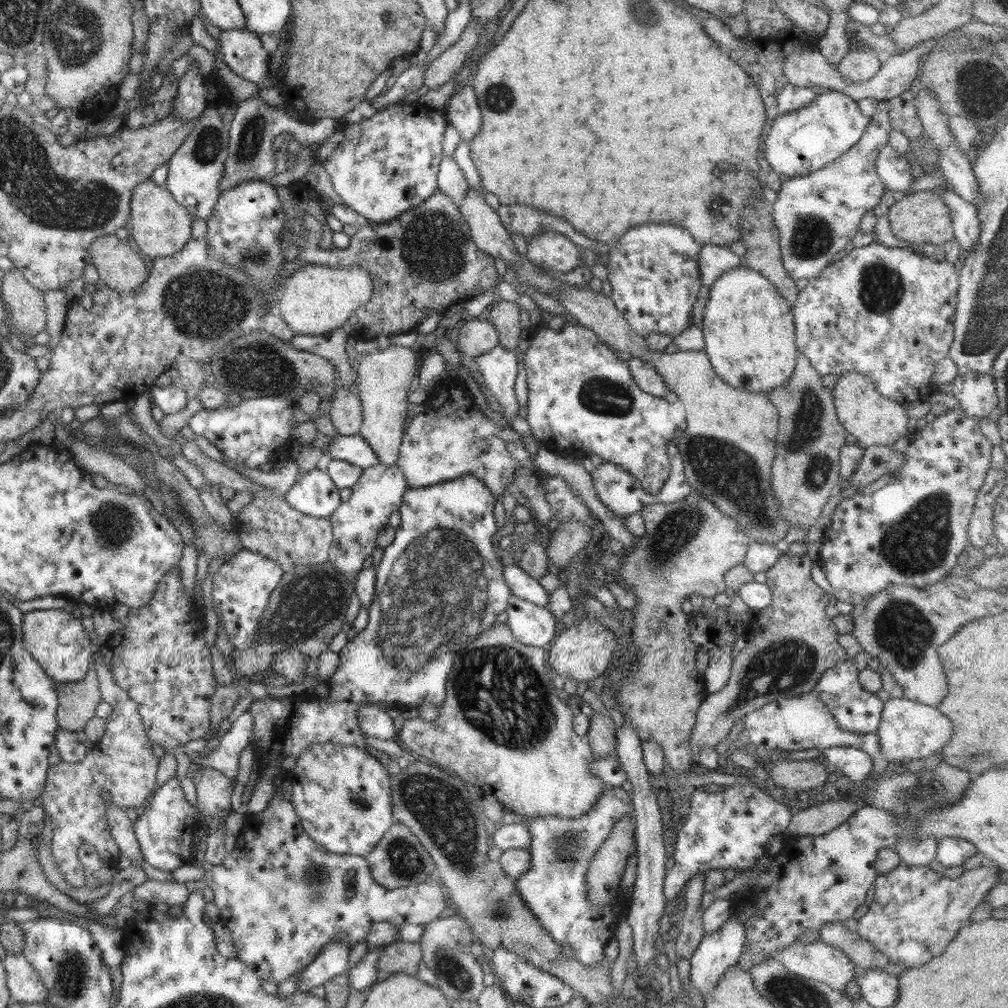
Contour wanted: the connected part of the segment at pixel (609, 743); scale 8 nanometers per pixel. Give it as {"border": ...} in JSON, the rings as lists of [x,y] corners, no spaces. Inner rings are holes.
{"border":[[[594,712],[590,718],[590,728],[583,739],[591,746],[598,757],[614,757],[617,760],[615,747],[616,724],[611,716]]]}

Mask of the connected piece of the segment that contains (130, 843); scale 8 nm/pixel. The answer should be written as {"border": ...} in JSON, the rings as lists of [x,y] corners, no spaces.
{"border":[[[110,805],[105,812],[107,825],[118,848],[131,861],[145,860],[137,843],[134,827],[126,813],[116,805]]]}

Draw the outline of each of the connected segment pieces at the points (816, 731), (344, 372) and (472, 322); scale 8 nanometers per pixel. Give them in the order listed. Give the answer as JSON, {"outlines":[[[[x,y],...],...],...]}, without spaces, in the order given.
{"outlines":[[[[816,693],[773,700],[761,707],[742,718],[743,733],[749,739],[749,744],[764,744],[768,752],[774,749],[790,751],[810,748],[819,748],[823,751],[832,746],[851,746],[867,752],[871,757],[883,756],[877,733],[855,733],[840,728]]],[[[348,322],[330,332],[306,336],[295,334],[290,342],[304,352],[318,354],[329,360],[337,370],[338,385],[348,388],[355,382],[355,372],[346,352],[346,343],[353,328]]],[[[465,317],[457,329],[459,330],[457,334],[459,350],[473,358],[489,353],[499,345],[496,327],[487,320]]]]}

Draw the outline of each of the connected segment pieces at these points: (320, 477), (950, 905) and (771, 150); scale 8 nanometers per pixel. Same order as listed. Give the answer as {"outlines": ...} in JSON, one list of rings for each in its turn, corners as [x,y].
{"outlines":[[[[314,468],[299,476],[284,498],[303,514],[328,519],[341,504],[340,492],[328,473]]],[[[901,862],[894,870],[877,875],[875,878],[874,901],[870,903],[868,912],[858,920],[857,934],[882,952],[888,960],[902,965],[904,968],[919,967],[940,956],[948,944],[957,936],[960,927],[968,922],[974,908],[982,902],[985,895],[999,882],[996,870],[990,867],[965,869],[957,878],[944,877],[936,873],[930,866],[910,866]]],[[[834,90],[816,96],[810,106],[777,115],[766,137],[764,158],[776,173],[797,177],[829,165],[856,144],[871,119],[861,112],[854,98]]]]}

